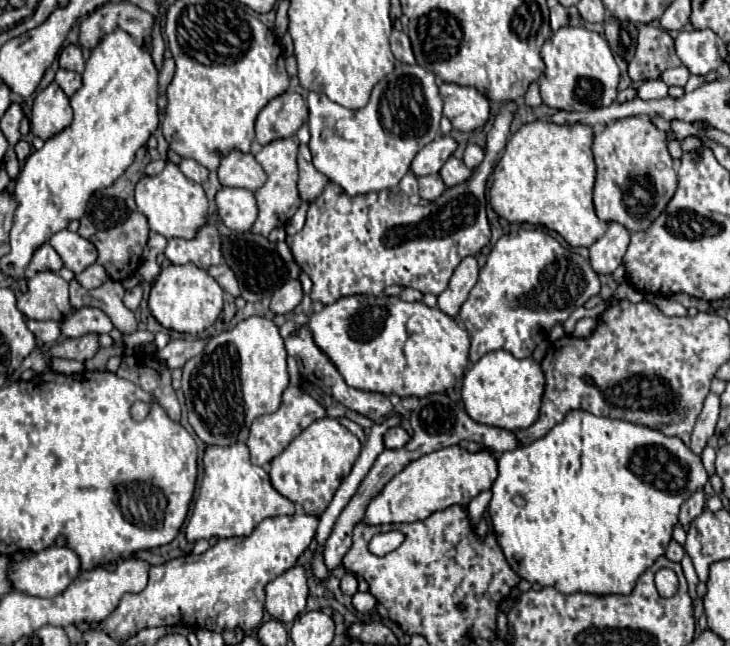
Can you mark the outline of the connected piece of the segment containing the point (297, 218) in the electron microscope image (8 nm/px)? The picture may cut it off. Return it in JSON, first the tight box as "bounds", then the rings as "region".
{"bounds":[286,203,308,235],"region":[[[302,203],[300,209],[294,213],[294,217],[290,219],[290,223],[286,225],[286,233],[288,235],[296,235],[302,227],[304,227],[304,217],[306,217],[306,211],[308,211],[308,203]]]}

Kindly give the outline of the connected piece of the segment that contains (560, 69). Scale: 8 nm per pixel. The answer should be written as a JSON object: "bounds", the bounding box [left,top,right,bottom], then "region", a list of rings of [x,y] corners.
{"bounds":[538,27,620,111],"region":[[[562,27],[544,43],[540,57],[546,69],[538,83],[542,101],[548,107],[562,111],[592,111],[616,101],[620,71],[608,41],[598,33],[584,27]]]}

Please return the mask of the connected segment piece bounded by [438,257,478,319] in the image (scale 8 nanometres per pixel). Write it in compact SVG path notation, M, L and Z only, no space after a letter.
M476 257L462 259L462 263L454 269L454 275L450 277L446 291L442 291L442 295L438 295L440 311L458 319L458 311L460 311L462 303L468 299L468 293L476 281L478 281Z

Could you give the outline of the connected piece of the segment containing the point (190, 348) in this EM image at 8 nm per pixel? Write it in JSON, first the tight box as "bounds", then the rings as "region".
{"bounds":[156,339,206,369],"region":[[[176,339],[176,341],[170,341],[164,349],[160,349],[156,355],[162,363],[166,363],[166,367],[170,369],[178,369],[178,367],[184,367],[184,363],[188,359],[192,359],[194,355],[202,353],[206,341],[202,339],[196,339],[196,341],[184,341],[184,339]]]}

